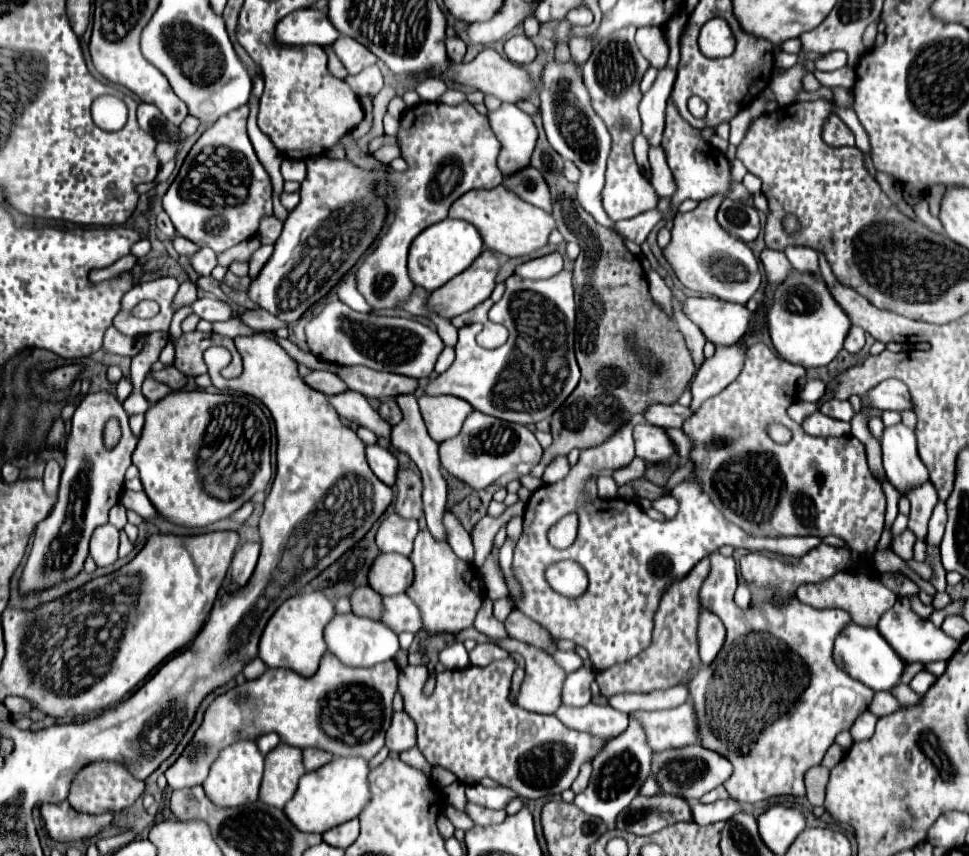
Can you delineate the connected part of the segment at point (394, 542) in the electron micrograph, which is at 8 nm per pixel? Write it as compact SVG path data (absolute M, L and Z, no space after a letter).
M389 514L377 530L377 546L381 552L397 552L409 556L413 552L413 540L417 532L417 520L405 520L397 514Z

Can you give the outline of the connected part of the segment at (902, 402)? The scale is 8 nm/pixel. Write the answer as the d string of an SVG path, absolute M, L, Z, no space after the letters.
M885 380L879 386L867 390L865 396L861 396L861 402L867 410L907 410L911 408L911 396L907 386L901 380Z

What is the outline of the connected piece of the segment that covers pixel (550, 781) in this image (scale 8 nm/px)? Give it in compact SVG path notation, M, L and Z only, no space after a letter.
M505 658L489 664L485 668L467 666L463 670L445 670L437 674L437 686L431 696L423 692L423 684L429 674L425 666L407 666L399 674L399 690L403 694L405 712L417 724L417 748L423 752L431 766L443 766L451 770L463 784L477 784L481 778L489 776L495 782L513 788L523 800L537 800L543 796L561 794L567 790L579 774L579 768L585 760L593 758L595 752L603 748L603 740L567 728L557 716L533 714L523 708L517 708L509 702L511 676L515 670L515 660Z

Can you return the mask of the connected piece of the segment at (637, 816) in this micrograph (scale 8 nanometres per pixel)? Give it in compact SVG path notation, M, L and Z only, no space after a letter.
M659 792L655 796L637 796L629 804L629 808L619 814L617 828L633 832L637 836L651 836L667 824L685 820L693 820L689 802L681 796Z

